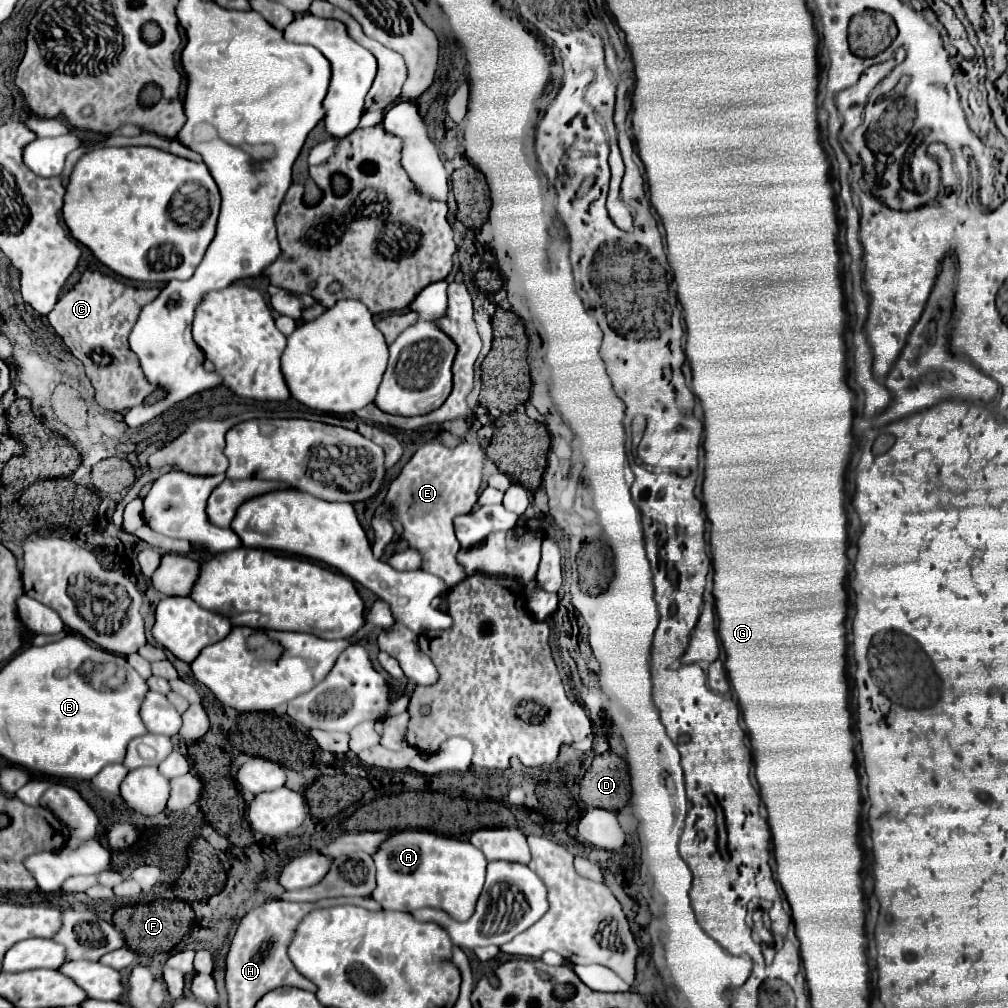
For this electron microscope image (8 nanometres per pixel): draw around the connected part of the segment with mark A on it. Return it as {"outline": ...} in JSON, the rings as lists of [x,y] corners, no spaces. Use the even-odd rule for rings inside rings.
{"outline":[[[394,831],[374,855],[378,887],[372,897],[384,909],[412,911],[436,907],[450,913],[456,921],[466,921],[474,913],[486,879],[486,857],[470,841],[444,837],[432,831]]]}

